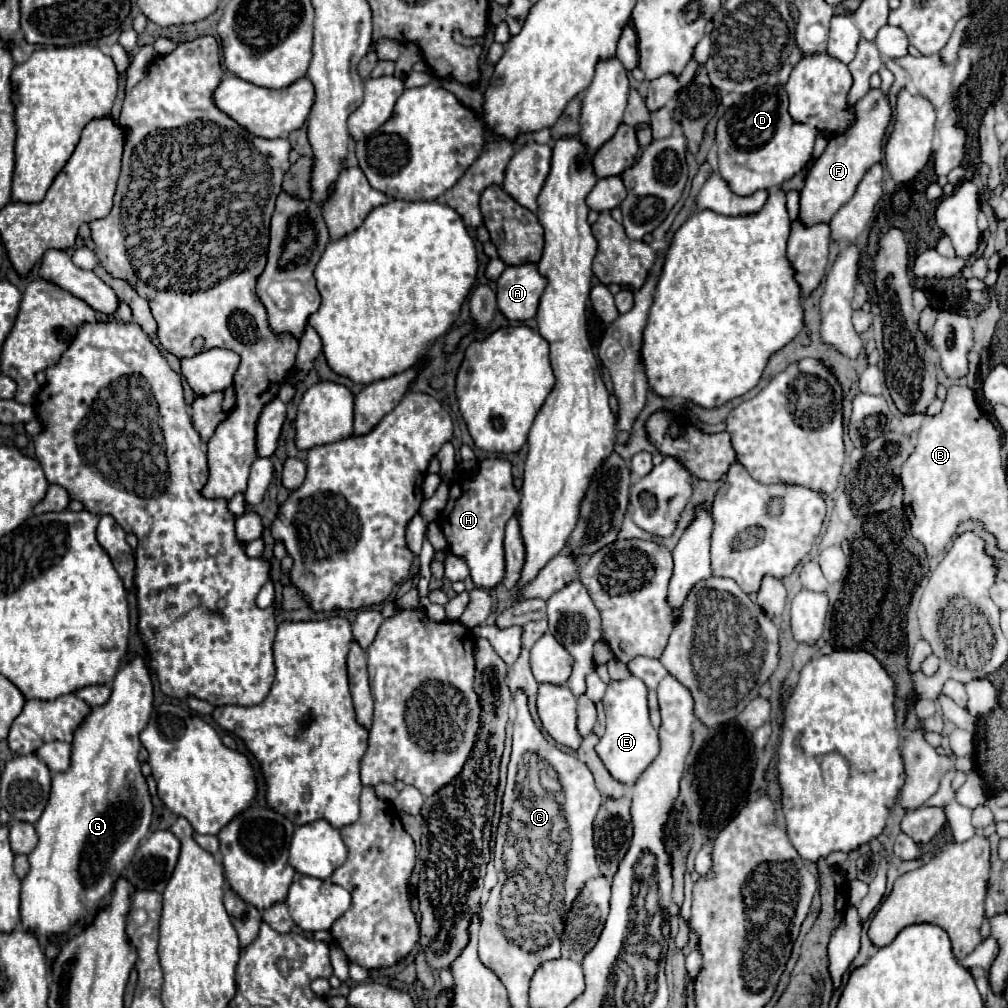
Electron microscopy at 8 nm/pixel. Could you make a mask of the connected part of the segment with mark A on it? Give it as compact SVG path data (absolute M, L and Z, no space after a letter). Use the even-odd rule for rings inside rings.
M537 264L507 266L497 280L497 306L509 320L529 320L537 314L539 298L547 286L547 278L537 270Z

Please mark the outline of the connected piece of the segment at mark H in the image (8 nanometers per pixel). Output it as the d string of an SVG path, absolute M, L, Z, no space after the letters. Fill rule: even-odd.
M485 458L475 472L467 478L457 478L449 486L447 506L437 522L443 526L449 550L467 562L471 578L479 588L489 590L503 580L503 532L507 520L517 512L519 498L521 494L513 484L513 466L505 458Z

